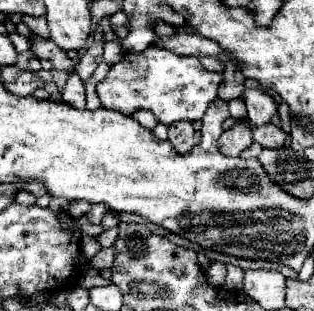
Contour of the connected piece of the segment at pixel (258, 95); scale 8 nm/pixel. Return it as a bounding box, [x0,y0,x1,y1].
[244,90,278,126]

